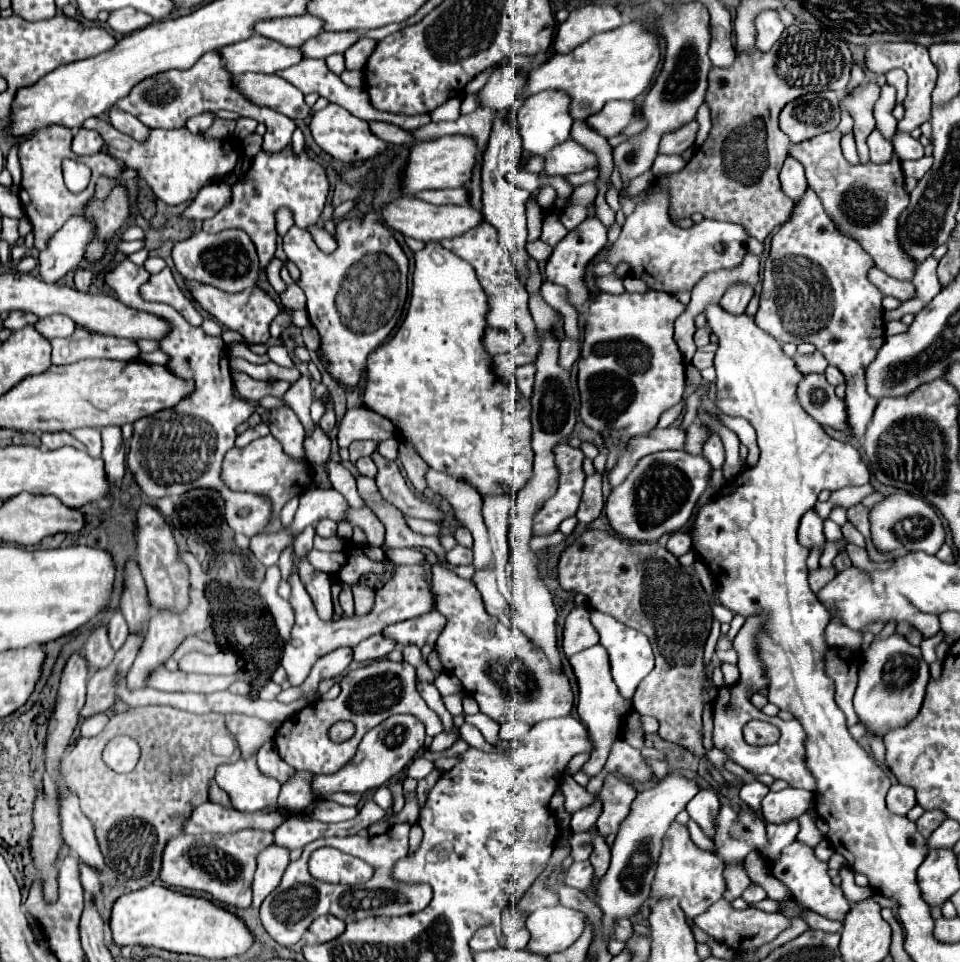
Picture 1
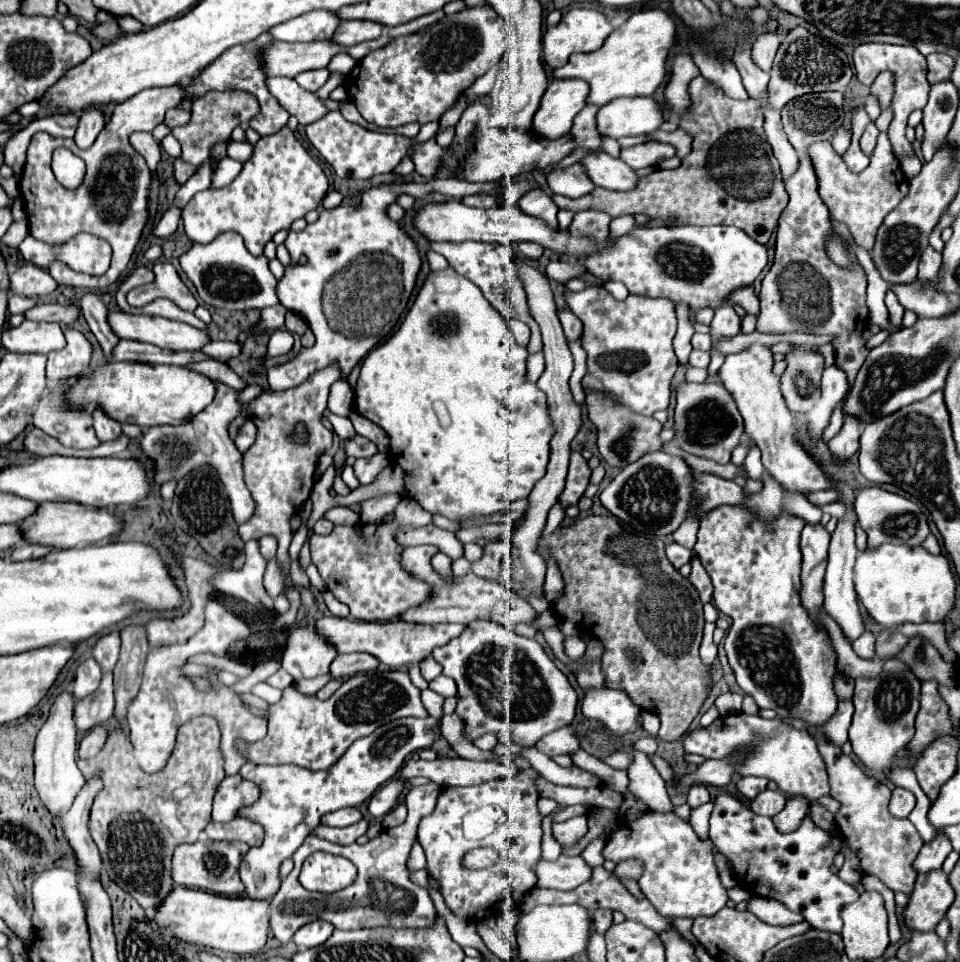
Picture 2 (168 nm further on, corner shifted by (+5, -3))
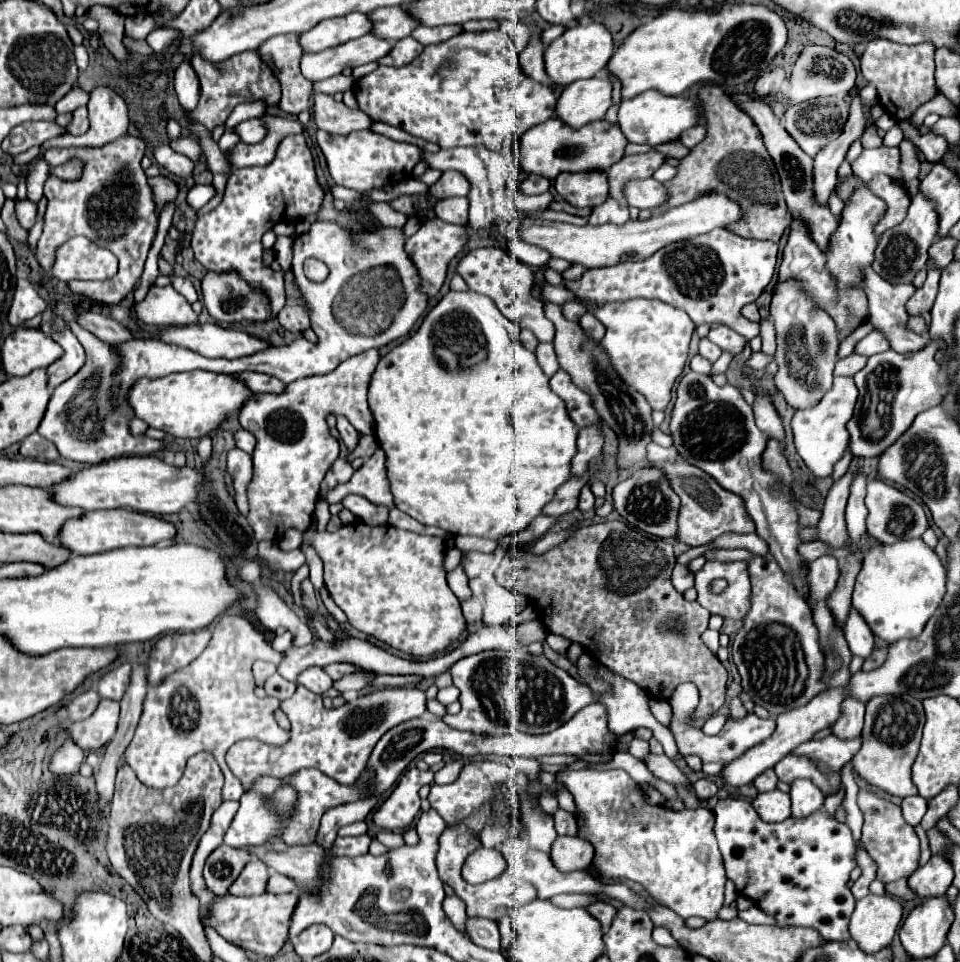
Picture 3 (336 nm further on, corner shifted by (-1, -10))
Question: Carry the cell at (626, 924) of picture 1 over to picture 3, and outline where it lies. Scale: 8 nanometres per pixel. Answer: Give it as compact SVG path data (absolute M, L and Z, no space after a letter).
M595 902L595 904L587 906L587 912L589 912L591 916L595 916L595 918L601 922L603 932L605 932L605 928L607 928L607 926L611 926L613 916L615 916L615 912L617 912L617 910L615 910L611 904L607 904L607 902Z

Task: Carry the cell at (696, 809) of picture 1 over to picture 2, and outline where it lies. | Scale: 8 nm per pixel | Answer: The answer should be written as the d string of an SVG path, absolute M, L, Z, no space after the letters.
M693 785L691 789L689 789L689 795L687 795L689 799L689 805L691 807L697 807L697 805L701 805L701 803L707 803L707 801L711 801L711 795L709 795L709 791L707 791L707 787L705 785Z

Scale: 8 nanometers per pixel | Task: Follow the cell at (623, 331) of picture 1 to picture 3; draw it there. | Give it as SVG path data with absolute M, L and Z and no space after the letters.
M543 284L541 294L545 300L563 306L565 302L581 302L587 312L595 314L595 318L607 328L605 338L601 340L603 350L611 358L611 366L639 394L643 394L653 410L665 410L671 400L671 388L675 380L681 376L687 354L689 342L693 334L693 322L683 312L659 300L631 300L631 302L609 302L609 304L595 304L591 300L583 300L571 290L563 286Z

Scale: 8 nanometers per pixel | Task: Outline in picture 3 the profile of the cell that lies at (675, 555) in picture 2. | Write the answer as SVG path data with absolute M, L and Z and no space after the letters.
M675 564L673 568L673 576L671 576L671 582L673 586L679 590L679 592L685 592L687 588L693 586L693 572L689 570L687 564Z

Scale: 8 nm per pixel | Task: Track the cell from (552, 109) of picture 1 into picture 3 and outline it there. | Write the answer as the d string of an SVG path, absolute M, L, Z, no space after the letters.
M605 76L575 80L563 88L555 116L571 128L601 120L611 106L611 82Z

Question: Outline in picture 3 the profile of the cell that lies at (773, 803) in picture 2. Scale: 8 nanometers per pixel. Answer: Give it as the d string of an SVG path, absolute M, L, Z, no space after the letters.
M781 790L763 792L753 800L753 808L763 822L783 822L791 816L789 794Z

